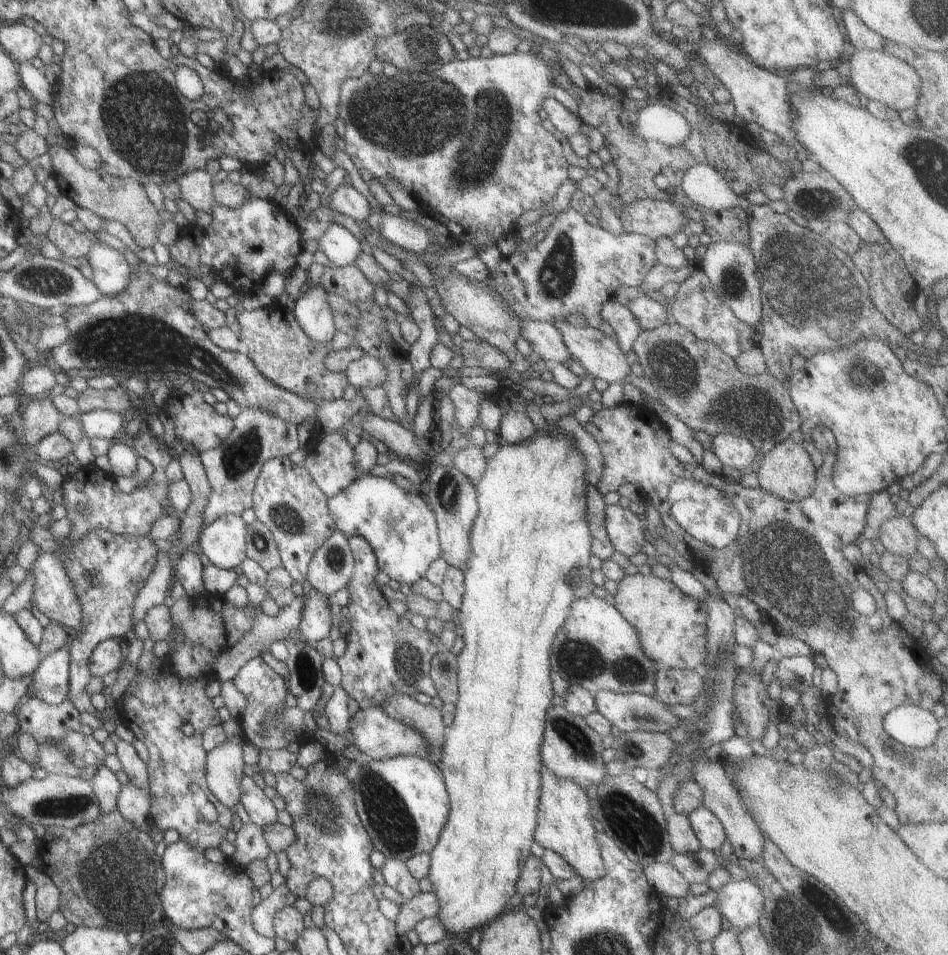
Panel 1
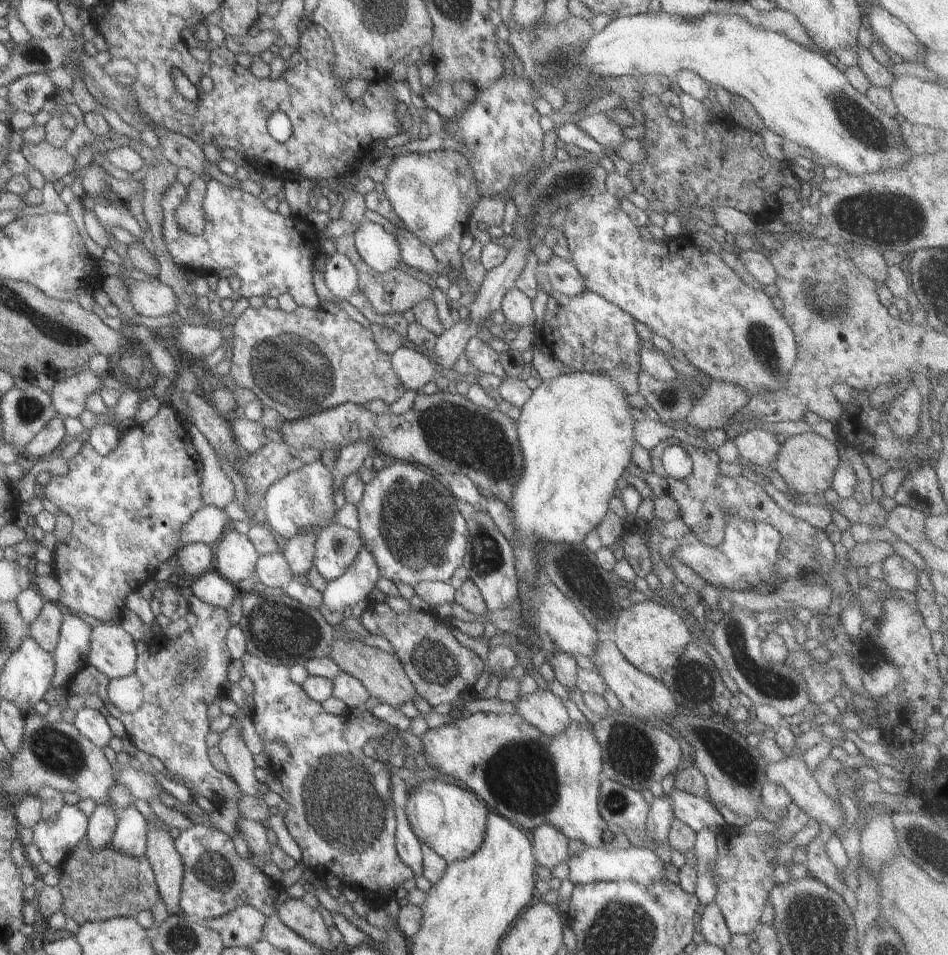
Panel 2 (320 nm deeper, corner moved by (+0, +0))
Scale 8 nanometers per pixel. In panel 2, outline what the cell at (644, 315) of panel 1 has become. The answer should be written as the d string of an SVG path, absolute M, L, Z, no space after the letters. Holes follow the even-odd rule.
M584 290L577 296L563 296L552 291L545 304L545 314L541 320L540 338L549 355L557 363L565 364L571 371L608 374L617 368L625 368L631 373L639 372L640 340L635 331L636 321L619 308L616 308L593 292Z

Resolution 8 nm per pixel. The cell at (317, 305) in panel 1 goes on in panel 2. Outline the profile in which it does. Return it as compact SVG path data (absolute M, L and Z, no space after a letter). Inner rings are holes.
M342 253L327 256L322 268L323 282L331 296L345 304L347 296L356 290L357 272Z

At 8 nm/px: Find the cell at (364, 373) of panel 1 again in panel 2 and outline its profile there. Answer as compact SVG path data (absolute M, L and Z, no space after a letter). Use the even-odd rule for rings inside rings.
M405 347L393 350L389 364L405 390L419 391L427 382L435 381L435 364L415 350Z

